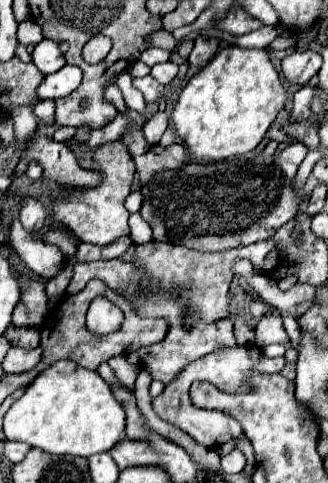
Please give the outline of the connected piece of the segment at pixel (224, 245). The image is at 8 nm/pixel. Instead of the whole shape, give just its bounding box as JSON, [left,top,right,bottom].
[140,159,308,251]

